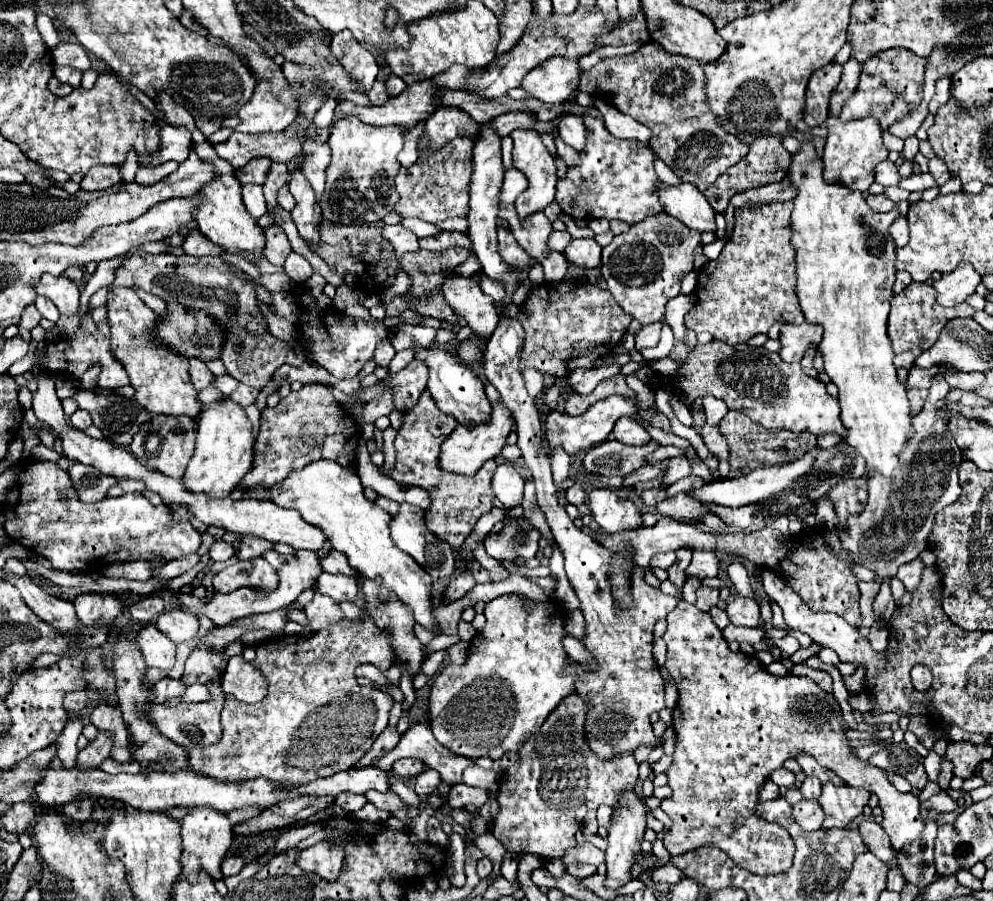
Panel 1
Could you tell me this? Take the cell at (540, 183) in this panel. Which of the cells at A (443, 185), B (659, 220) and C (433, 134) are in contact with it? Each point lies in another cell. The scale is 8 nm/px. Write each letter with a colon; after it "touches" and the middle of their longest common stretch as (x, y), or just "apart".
A: apart
B: apart
C: apart

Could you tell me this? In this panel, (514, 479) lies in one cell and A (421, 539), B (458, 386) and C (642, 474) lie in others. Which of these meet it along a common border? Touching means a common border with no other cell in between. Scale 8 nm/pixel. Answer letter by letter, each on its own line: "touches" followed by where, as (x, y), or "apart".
A: apart
B: apart
C: apart

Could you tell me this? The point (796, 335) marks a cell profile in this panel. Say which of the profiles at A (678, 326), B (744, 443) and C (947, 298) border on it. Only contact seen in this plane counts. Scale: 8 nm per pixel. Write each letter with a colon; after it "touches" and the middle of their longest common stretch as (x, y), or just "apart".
A: apart
B: apart
C: apart

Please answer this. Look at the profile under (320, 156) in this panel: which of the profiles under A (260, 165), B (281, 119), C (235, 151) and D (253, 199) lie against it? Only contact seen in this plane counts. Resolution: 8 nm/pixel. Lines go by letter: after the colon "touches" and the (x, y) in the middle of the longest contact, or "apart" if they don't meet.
A: apart
B: apart
C: touches (306, 141)
D: apart

